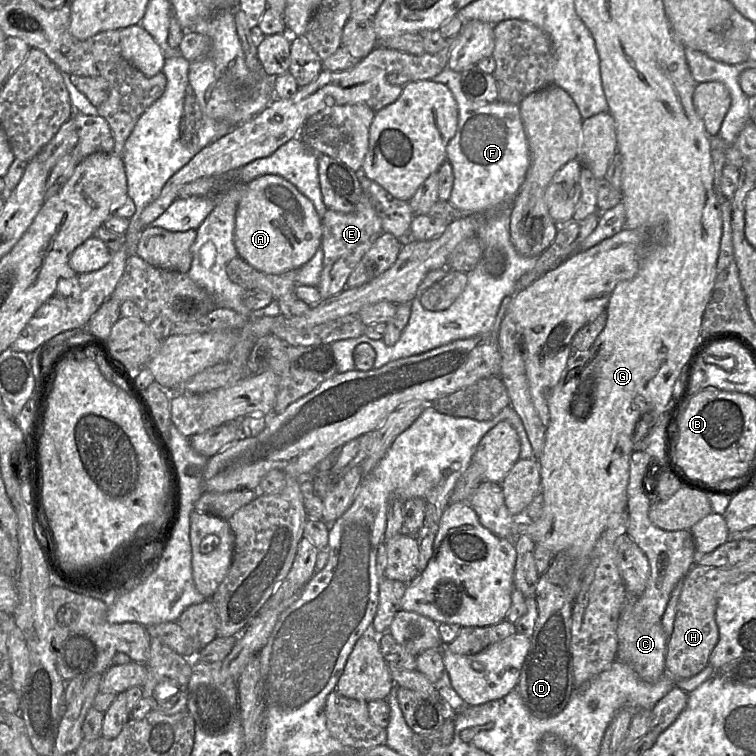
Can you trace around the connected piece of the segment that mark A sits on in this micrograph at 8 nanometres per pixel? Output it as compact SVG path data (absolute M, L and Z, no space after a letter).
M264 175L246 185L235 215L234 245L238 256L266 274L298 270L321 247L322 219L313 203L278 175Z

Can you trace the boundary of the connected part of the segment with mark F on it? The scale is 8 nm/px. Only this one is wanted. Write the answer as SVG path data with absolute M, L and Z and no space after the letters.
M448 66L431 80L445 84L458 105L457 131L446 148L447 160L451 163L454 174L449 202L465 215L488 213L476 235L483 246L483 255L476 267L466 273L468 282L462 294L446 310L426 310L418 296L411 302L408 323L393 346L365 335L331 343L338 373L356 370L353 353L362 343L369 344L375 351L372 369L378 369L388 362L418 355L455 340L490 333L494 329L502 301L506 297L513 297L517 281L537 263L538 257L523 256L517 252L510 234L508 207L514 202L531 161L519 104L502 101L489 104L473 102L462 90L461 74Z

